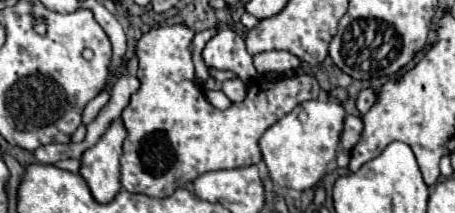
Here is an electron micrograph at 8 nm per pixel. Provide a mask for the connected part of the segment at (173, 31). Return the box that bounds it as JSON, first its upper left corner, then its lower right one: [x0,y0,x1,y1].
[121,25,321,197]

